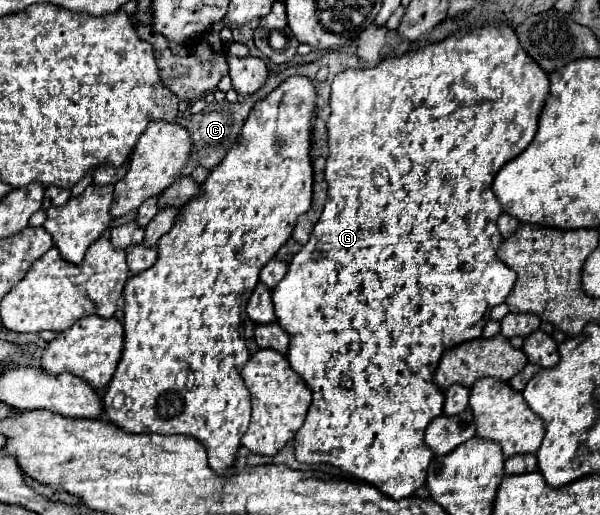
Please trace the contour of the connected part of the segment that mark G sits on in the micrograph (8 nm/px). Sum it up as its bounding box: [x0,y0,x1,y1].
[272,21,548,499]

